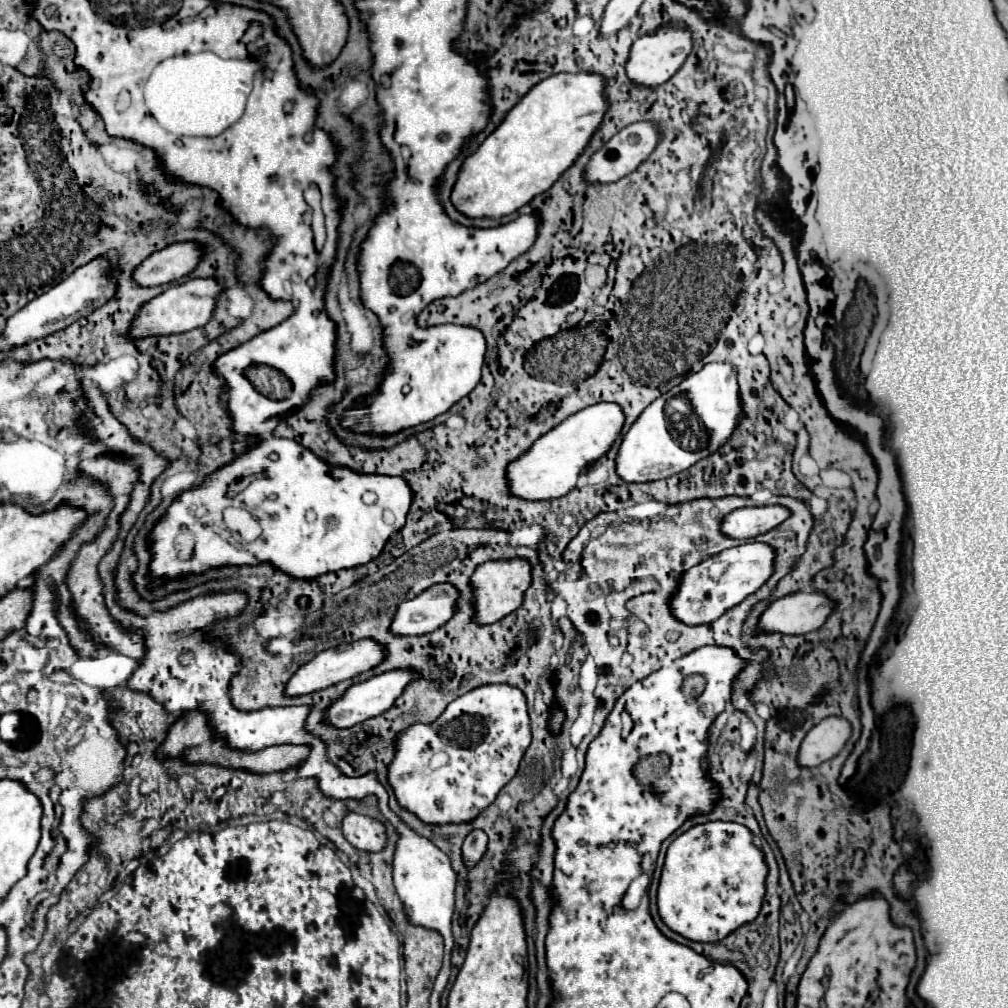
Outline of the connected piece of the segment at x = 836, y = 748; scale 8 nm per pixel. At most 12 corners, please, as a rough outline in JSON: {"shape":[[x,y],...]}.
{"shape":[[825,718],[803,738],[799,768],[841,752],[851,734],[843,718]]}

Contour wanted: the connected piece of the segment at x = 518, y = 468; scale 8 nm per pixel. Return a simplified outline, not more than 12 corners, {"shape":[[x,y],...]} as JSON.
{"shape":[[619,406],[571,414],[507,464],[509,492],[575,488],[621,432]]}

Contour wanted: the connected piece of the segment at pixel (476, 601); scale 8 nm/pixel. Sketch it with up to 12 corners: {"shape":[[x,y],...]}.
{"shape":[[485,562],[469,580],[473,622],[493,624],[523,604],[531,566]]}

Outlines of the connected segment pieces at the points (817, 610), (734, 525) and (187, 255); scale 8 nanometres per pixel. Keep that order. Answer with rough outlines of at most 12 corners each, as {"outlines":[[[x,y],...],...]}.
{"outlines":[[[795,592],[759,616],[763,634],[807,634],[823,626],[831,602]],[[753,506],[727,514],[721,532],[755,538],[787,518],[785,506]],[[171,244],[133,270],[139,286],[187,276],[201,260],[197,244]]]}

